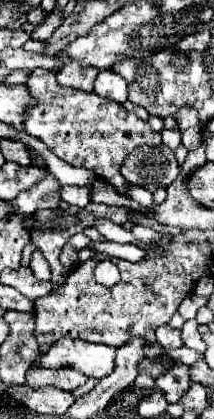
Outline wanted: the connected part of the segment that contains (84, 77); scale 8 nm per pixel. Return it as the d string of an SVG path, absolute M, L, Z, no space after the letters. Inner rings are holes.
M68 61L56 77L62 87L72 87L72 89L80 89L80 91L94 91L96 75L98 75L98 71L94 67L82 69L80 63Z

